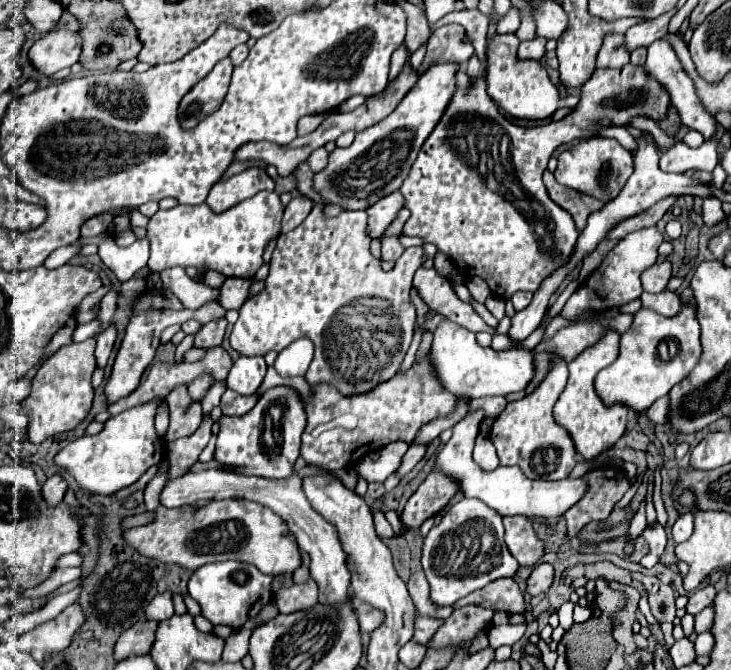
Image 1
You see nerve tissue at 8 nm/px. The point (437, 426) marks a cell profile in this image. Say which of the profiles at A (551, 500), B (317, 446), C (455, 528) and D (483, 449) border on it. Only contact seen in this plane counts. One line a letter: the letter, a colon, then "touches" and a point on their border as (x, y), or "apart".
A: touches (460, 419)
B: touches (435, 418)
C: apart
D: apart

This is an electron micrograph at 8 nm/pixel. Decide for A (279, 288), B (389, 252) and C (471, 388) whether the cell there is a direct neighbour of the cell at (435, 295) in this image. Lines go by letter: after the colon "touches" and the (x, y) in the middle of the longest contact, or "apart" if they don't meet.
A: touches (414, 275)
B: apart
C: touches (461, 326)

